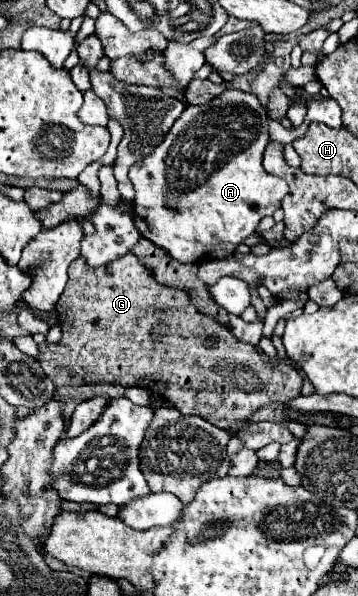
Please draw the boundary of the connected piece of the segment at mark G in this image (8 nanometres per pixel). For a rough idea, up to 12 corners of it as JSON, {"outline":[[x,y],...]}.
{"outline":[[134,254],[68,268],[56,384],[240,428],[302,376]]}

